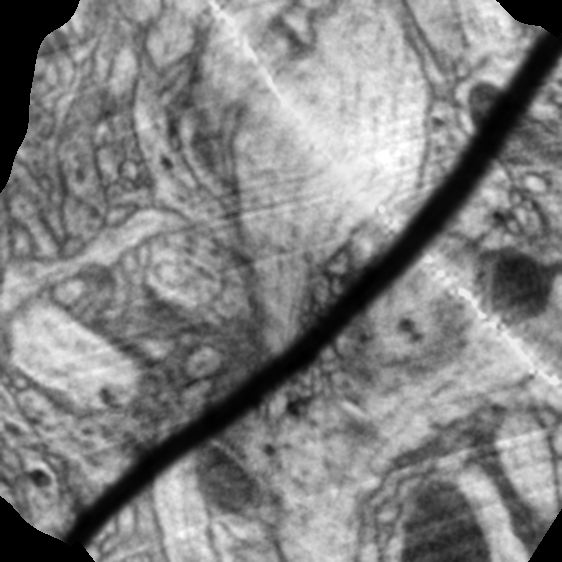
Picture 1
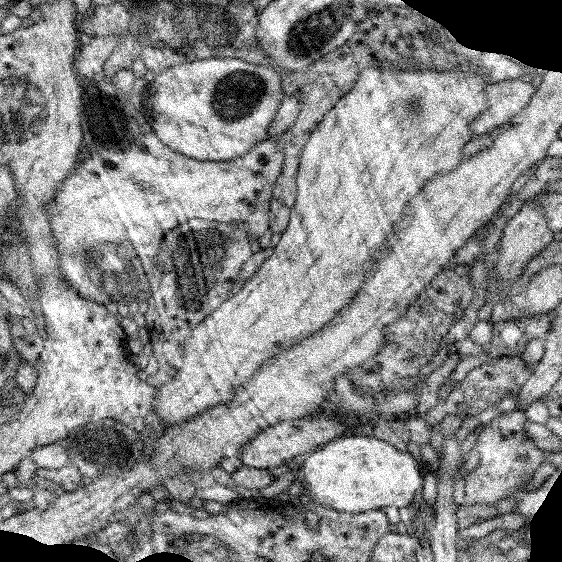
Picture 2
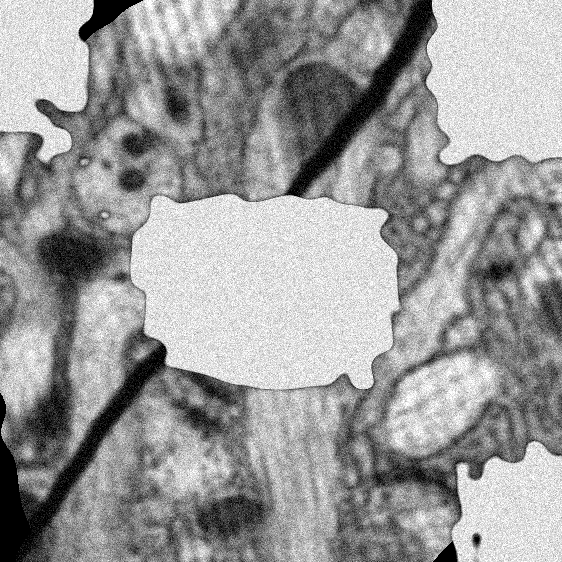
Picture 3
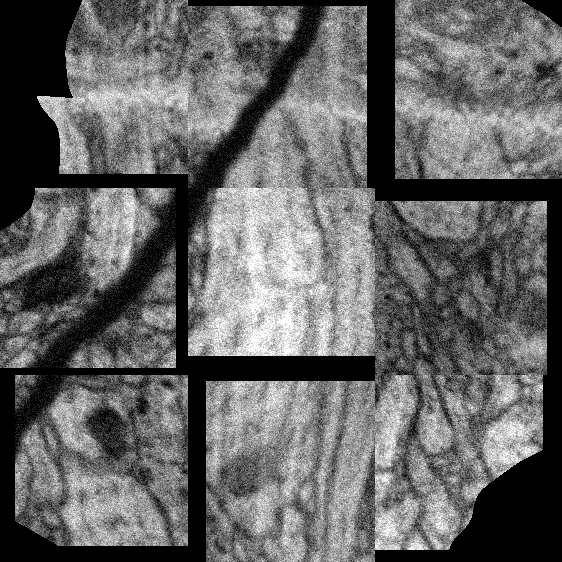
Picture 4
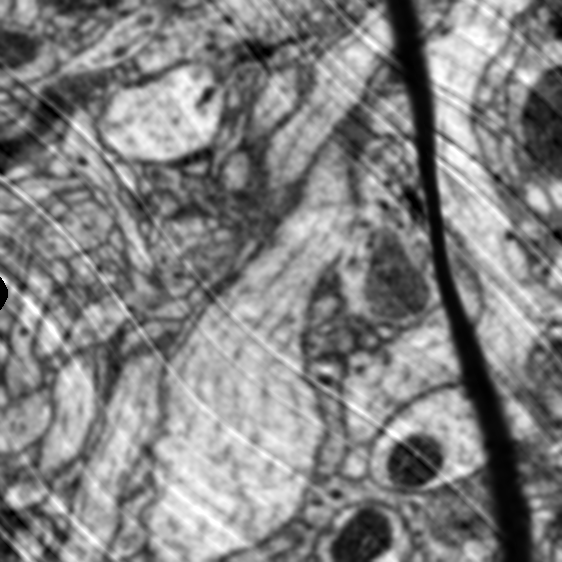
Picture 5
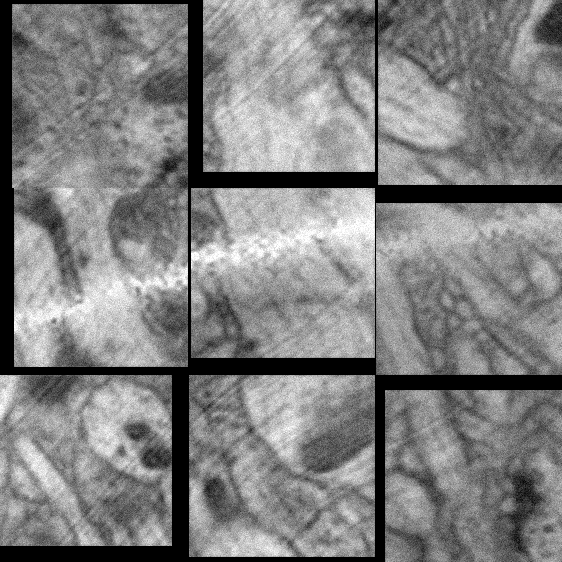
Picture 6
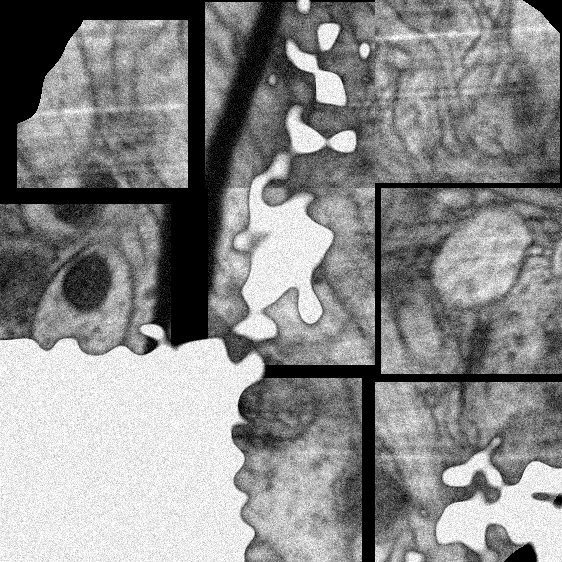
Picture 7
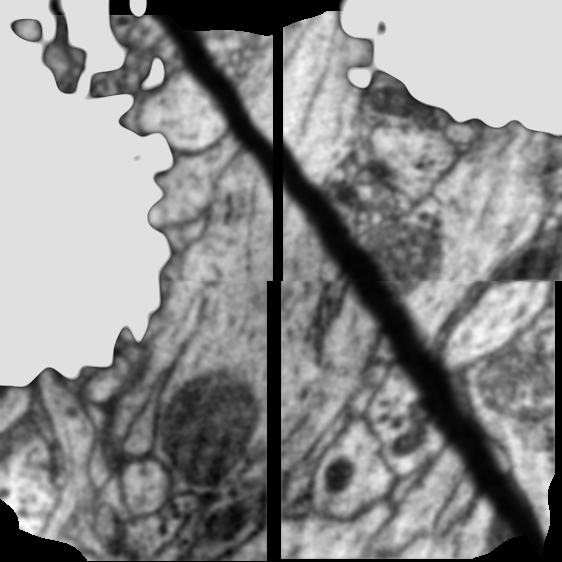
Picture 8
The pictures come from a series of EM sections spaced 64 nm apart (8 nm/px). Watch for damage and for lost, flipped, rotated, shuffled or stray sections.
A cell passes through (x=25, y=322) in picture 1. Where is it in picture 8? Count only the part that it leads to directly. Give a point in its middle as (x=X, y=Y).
(x=195, y=108)

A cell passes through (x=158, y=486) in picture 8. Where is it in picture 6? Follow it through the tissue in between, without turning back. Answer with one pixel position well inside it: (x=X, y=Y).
(x=406, y=513)

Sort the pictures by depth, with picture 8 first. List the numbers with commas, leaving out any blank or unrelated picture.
8, 3, 6, 4, 2, 7, 5, 1

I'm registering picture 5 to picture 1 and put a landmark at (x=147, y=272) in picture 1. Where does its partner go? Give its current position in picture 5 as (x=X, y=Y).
(x=162, y=229)

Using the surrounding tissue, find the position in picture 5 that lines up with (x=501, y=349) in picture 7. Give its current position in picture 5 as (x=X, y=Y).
(x=247, y=25)

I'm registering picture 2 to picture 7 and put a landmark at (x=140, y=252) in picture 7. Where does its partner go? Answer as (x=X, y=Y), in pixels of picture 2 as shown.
(x=291, y=120)

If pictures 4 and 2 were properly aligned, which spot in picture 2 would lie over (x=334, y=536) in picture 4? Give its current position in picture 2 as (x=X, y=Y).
(x=519, y=144)

